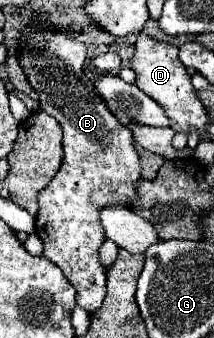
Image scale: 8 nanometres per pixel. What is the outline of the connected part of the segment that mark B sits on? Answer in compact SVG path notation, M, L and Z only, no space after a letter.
M43 17L31 19L31 21L27 23L27 27L25 27L25 31L21 33L19 41L21 41L21 45L19 45L19 49L17 49L17 51L19 51L17 59L19 59L19 65L21 65L23 71L25 71L25 77L27 77L29 85L33 87L33 91L37 91L41 109L43 109L45 113L49 113L51 117L55 117L55 119L59 121L61 129L63 129L63 143L61 143L61 145L63 145L65 157L63 157L63 163L61 163L57 175L53 177L53 181L51 181L45 189L39 191L39 213L37 213L37 221L35 221L35 233L37 233L37 235L41 237L41 241L43 241L43 247L45 247L45 249L43 249L43 255L45 255L51 263L55 263L55 265L63 271L63 275L71 281L71 285L75 287L75 291L77 291L77 295L75 295L77 305L83 305L87 311L97 311L97 309L101 307L101 303L103 303L103 295L107 293L106 270L103 269L103 265L101 265L101 261L99 261L99 247L101 247L101 243L105 241L103 227L101 227L101 223L99 223L99 207L107 207L107 203L123 203L123 205L131 207L131 203L135 201L135 183L137 183L137 179L141 177L141 163L139 163L139 155L137 155L137 151L135 151L135 147L133 147L133 133L131 133L125 125L121 125L121 123L117 121L117 117L107 109L107 103L103 101L103 97L99 97L99 93L95 91L93 81L87 77L87 73L85 73L85 69L83 69L83 63L85 63L85 45L83 45L81 41L77 41L77 39L71 37L71 35L67 35L65 31L61 31L57 25L49 23L49 21L43 19Z

